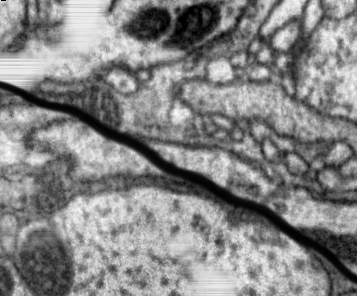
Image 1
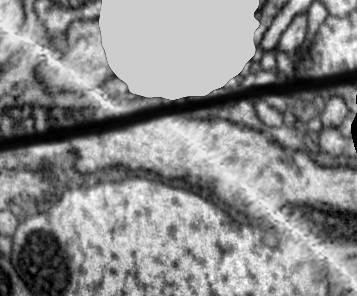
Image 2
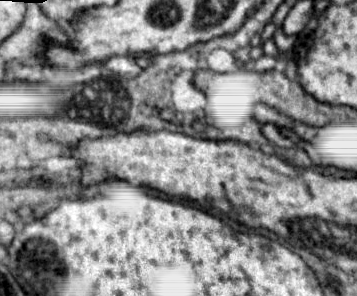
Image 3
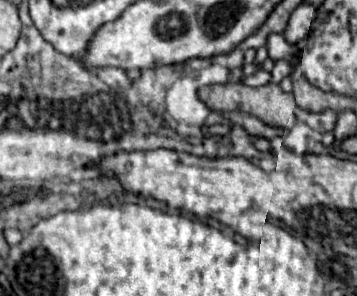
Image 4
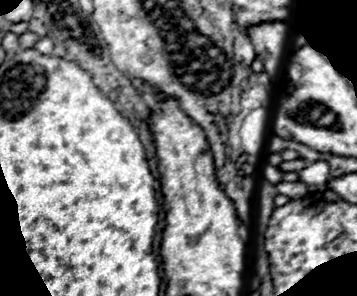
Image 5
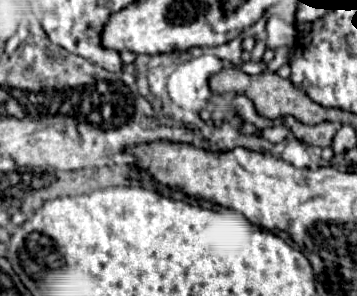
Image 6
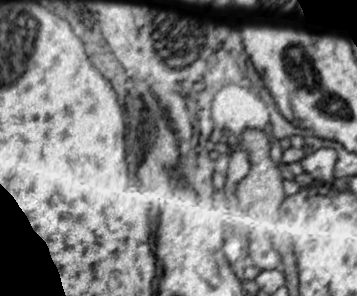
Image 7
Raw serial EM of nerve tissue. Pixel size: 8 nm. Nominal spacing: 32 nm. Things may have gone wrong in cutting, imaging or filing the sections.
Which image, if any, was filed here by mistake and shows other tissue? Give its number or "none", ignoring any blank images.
none

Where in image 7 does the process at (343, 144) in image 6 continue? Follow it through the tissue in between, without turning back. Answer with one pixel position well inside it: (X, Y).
(269, 281)

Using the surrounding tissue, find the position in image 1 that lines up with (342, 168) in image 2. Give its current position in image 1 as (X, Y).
(343, 197)

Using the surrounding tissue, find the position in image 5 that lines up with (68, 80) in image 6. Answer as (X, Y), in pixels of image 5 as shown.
(200, 21)

